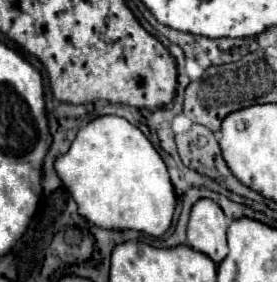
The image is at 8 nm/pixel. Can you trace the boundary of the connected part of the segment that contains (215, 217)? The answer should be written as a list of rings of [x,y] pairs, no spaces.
[[[199,200],[189,218],[187,242],[193,250],[209,256],[215,264],[221,264],[227,256],[227,218],[213,200]]]

